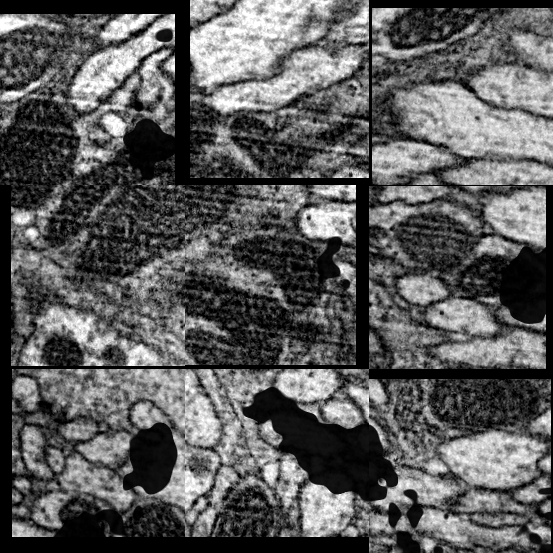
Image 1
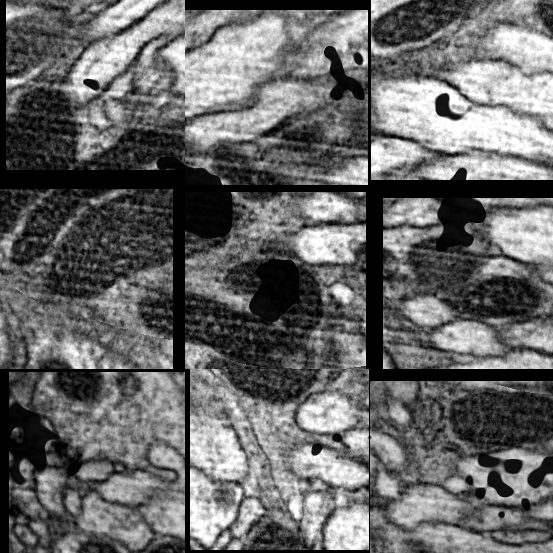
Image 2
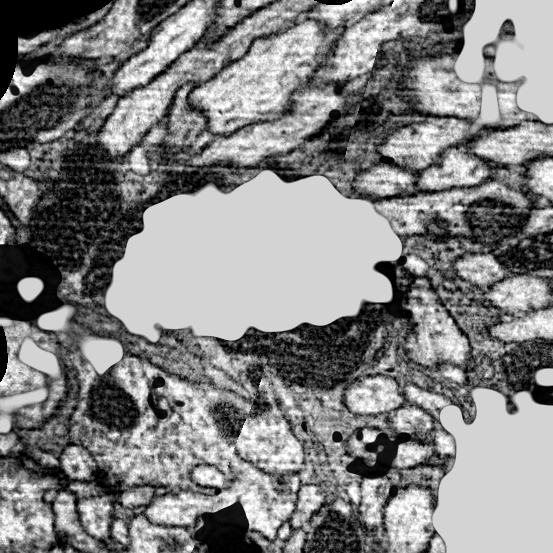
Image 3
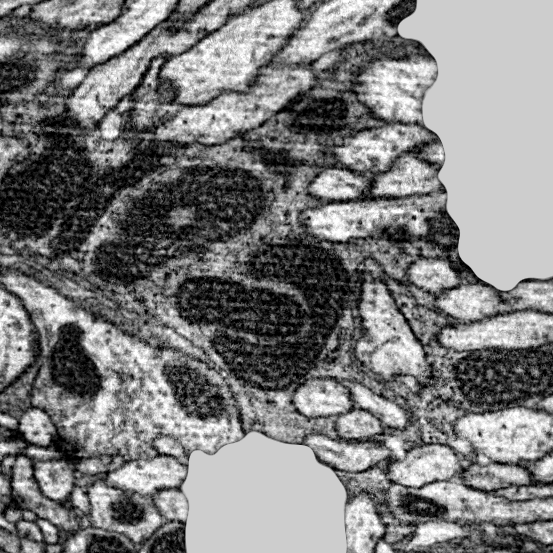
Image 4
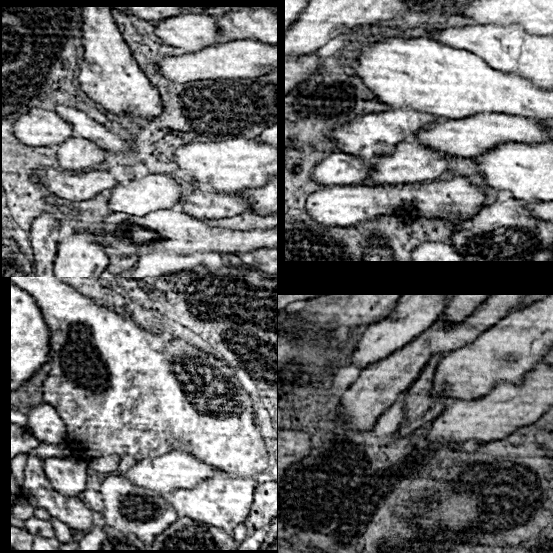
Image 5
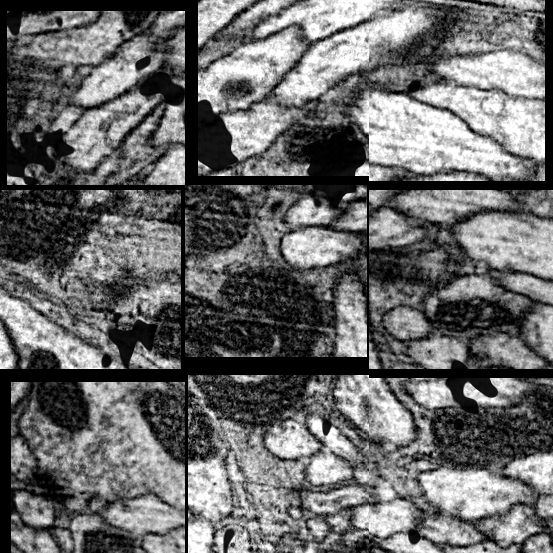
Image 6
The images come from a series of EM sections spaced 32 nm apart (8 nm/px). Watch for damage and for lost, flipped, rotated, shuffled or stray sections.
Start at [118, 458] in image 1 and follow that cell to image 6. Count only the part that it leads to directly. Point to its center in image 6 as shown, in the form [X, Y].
[148, 513]

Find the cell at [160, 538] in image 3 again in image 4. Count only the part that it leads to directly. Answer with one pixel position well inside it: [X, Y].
[113, 510]

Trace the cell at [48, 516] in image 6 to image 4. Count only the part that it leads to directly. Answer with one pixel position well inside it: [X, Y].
[56, 478]

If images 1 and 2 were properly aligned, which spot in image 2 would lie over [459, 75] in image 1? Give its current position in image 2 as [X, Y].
[444, 72]

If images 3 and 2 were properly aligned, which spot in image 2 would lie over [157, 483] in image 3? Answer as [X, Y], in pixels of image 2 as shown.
[115, 460]

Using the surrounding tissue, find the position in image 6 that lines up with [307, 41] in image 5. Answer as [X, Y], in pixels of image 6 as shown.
[310, 85]

